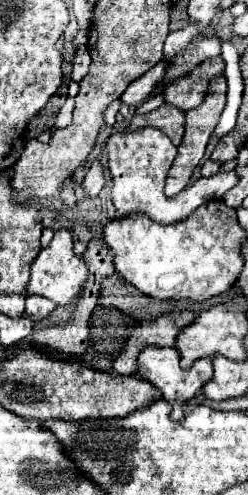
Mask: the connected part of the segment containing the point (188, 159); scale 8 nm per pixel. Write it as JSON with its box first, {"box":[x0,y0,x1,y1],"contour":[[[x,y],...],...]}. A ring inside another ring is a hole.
{"box":[164,74,226,198],"contour":[[[218,74],[210,82],[208,88],[210,88],[210,92],[206,94],[204,102],[198,108],[186,112],[186,132],[184,132],[184,140],[178,146],[178,156],[176,156],[176,160],[174,160],[174,164],[172,164],[170,172],[168,172],[168,180],[166,180],[166,190],[164,192],[166,192],[168,198],[174,198],[178,192],[182,192],[188,186],[188,182],[192,178],[192,172],[200,164],[200,160],[204,156],[204,150],[206,150],[206,144],[208,144],[208,140],[210,140],[210,136],[212,136],[218,120],[220,120],[222,110],[224,110],[224,104],[226,104],[226,78],[224,78],[224,74]],[[212,88],[220,88],[220,94],[212,92]]]}

